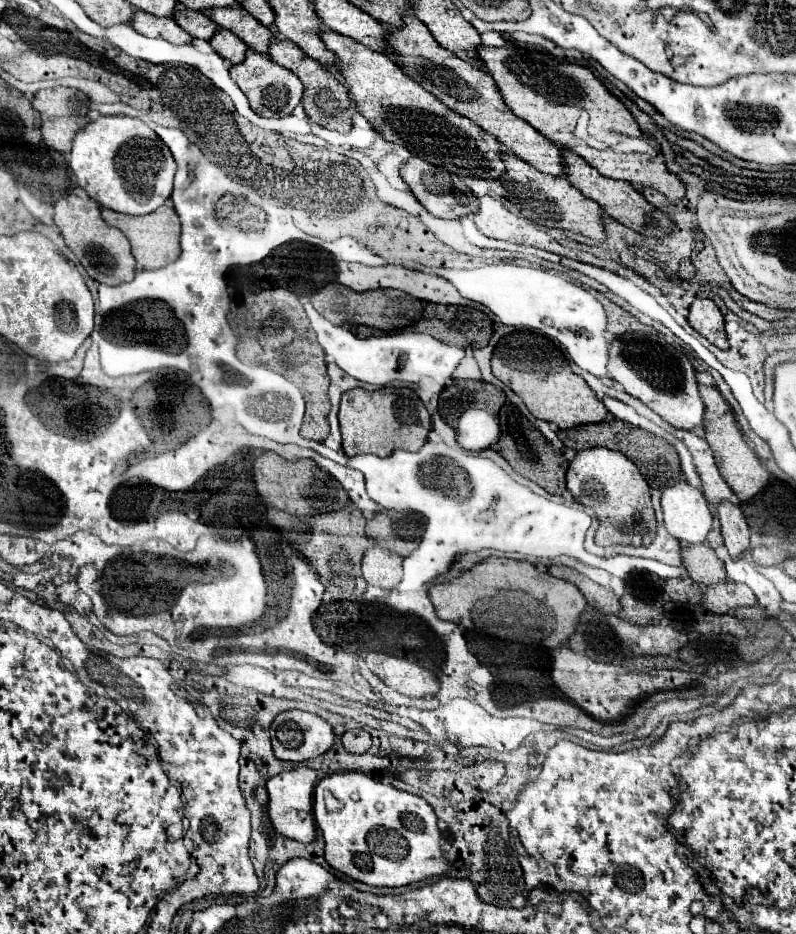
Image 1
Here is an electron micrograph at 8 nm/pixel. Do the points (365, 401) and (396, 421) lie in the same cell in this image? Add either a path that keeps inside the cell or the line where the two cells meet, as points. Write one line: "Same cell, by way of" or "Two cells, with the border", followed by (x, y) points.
Same cell, by way of (379, 416)

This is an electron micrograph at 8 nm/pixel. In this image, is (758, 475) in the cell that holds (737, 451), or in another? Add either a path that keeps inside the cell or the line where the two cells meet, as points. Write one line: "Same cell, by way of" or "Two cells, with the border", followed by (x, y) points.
Same cell, by way of (748, 464)

